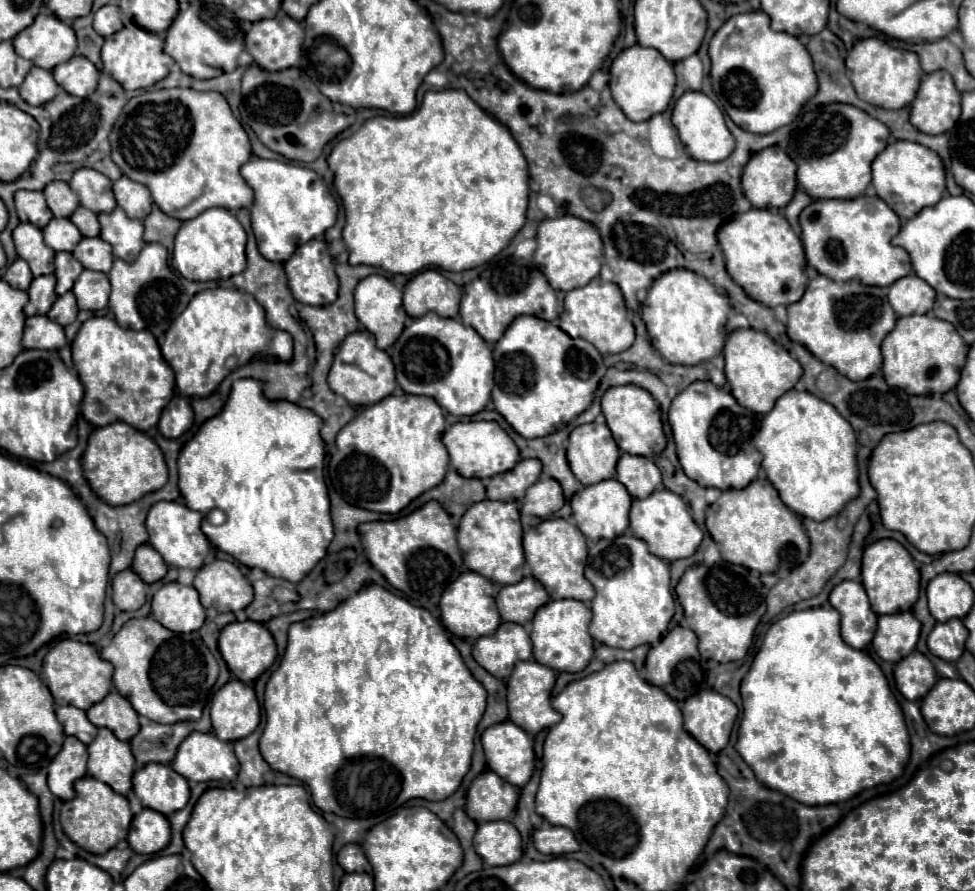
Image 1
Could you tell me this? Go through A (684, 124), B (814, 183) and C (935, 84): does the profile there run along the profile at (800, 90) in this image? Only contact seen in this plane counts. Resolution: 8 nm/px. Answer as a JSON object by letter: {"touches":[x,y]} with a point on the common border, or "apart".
{"A":{"touches":[720,106]},"B":{"touches":[795,119]},"C":"apart"}

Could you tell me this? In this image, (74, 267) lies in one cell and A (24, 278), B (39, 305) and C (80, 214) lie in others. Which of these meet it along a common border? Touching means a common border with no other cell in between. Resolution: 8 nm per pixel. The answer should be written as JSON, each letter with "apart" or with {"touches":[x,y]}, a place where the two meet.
{"A":"apart","B":{"touches":[55,285]},"C":"apart"}

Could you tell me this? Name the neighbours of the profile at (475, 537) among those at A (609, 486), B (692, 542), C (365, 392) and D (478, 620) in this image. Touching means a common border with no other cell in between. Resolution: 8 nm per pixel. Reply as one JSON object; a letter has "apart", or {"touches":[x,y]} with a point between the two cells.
{"A":"apart","B":"apart","C":"apart","D":{"touches":[484,576]}}

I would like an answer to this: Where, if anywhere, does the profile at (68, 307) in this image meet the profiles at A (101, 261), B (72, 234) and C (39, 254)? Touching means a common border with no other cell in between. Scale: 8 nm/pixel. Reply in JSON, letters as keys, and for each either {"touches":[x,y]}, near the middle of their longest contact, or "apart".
{"A":"apart","B":"apart","C":"apart"}

